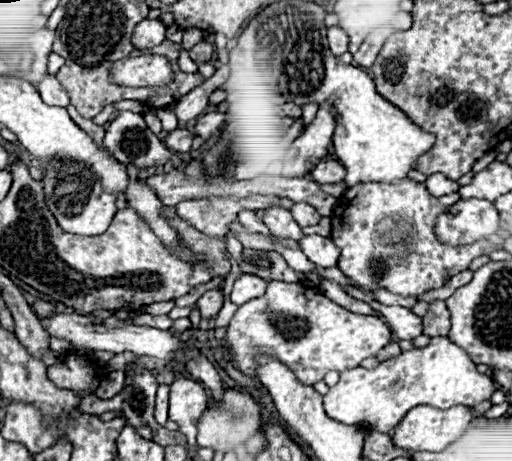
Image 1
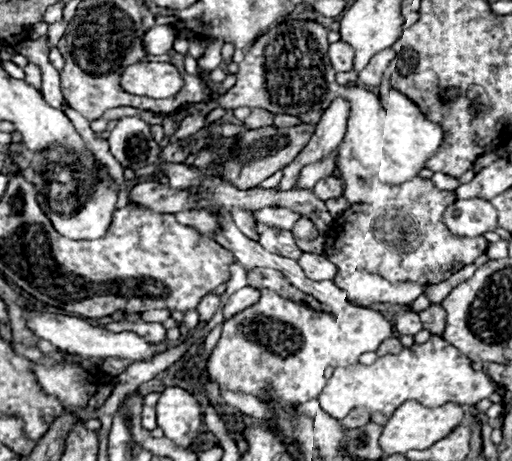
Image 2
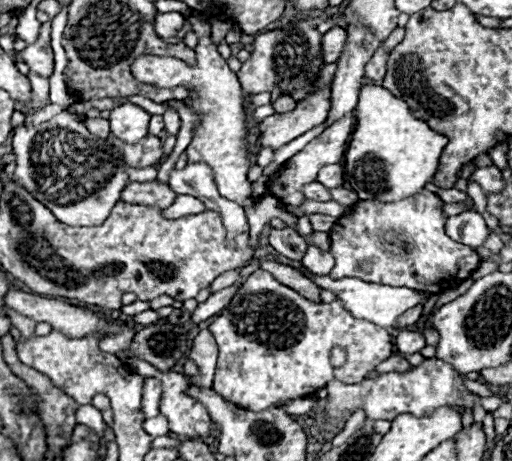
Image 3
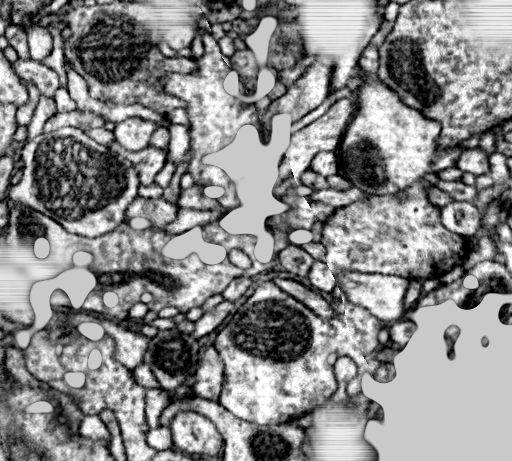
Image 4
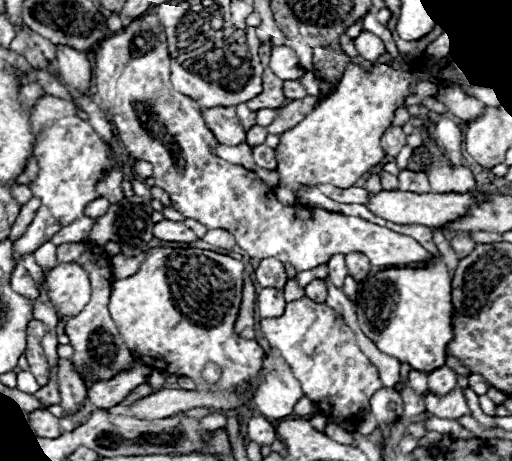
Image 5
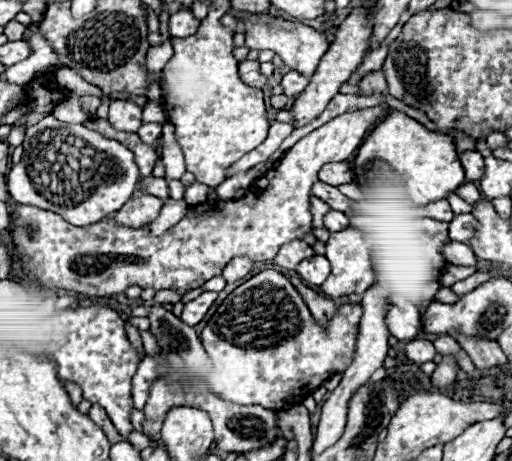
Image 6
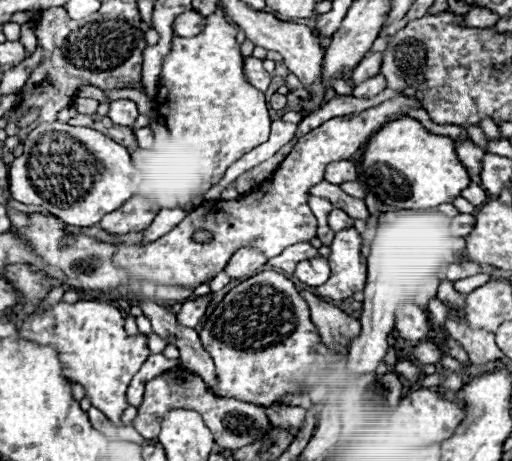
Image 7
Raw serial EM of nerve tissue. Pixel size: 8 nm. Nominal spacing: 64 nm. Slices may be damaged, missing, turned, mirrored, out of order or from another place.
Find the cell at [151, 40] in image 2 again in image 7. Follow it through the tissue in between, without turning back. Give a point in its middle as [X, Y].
[191, 25]

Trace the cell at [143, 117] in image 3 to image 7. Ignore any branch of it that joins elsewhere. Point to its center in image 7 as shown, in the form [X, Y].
[123, 113]

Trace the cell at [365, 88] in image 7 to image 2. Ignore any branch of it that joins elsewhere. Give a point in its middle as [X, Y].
[372, 76]

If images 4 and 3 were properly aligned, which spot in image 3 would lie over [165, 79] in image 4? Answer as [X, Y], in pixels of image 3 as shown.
[158, 67]

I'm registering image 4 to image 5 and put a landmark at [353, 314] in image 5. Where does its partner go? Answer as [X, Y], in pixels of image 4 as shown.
[364, 194]

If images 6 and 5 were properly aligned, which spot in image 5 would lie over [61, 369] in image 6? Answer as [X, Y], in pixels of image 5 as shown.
[43, 151]

